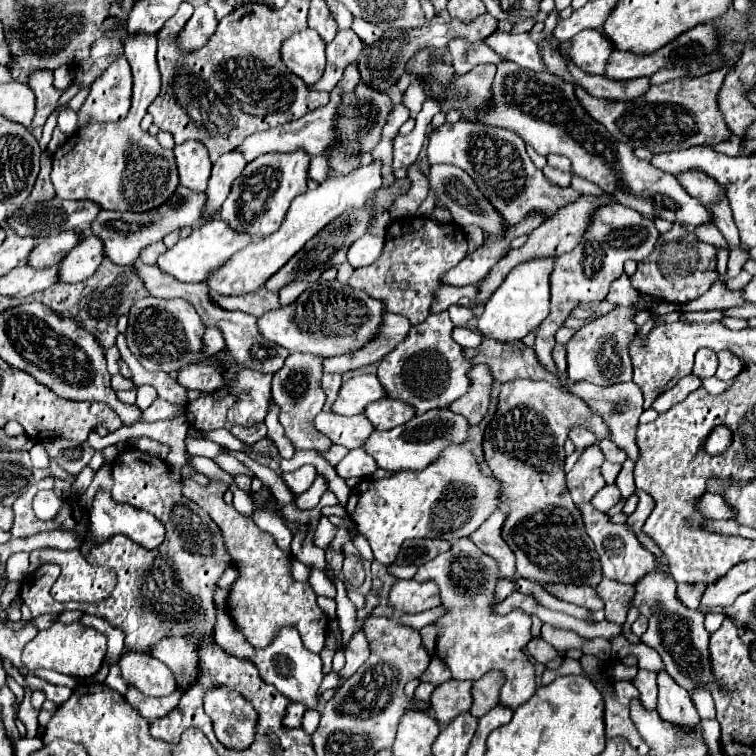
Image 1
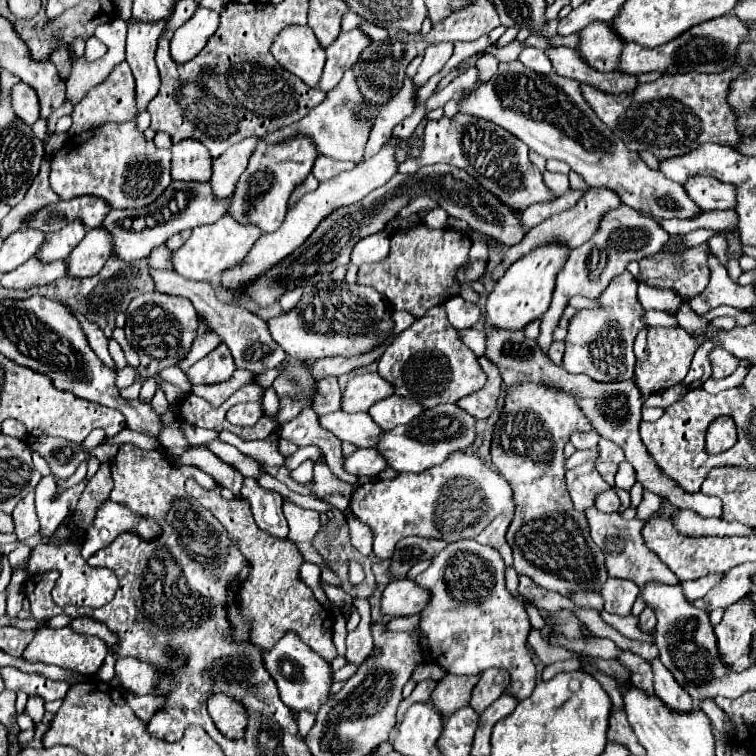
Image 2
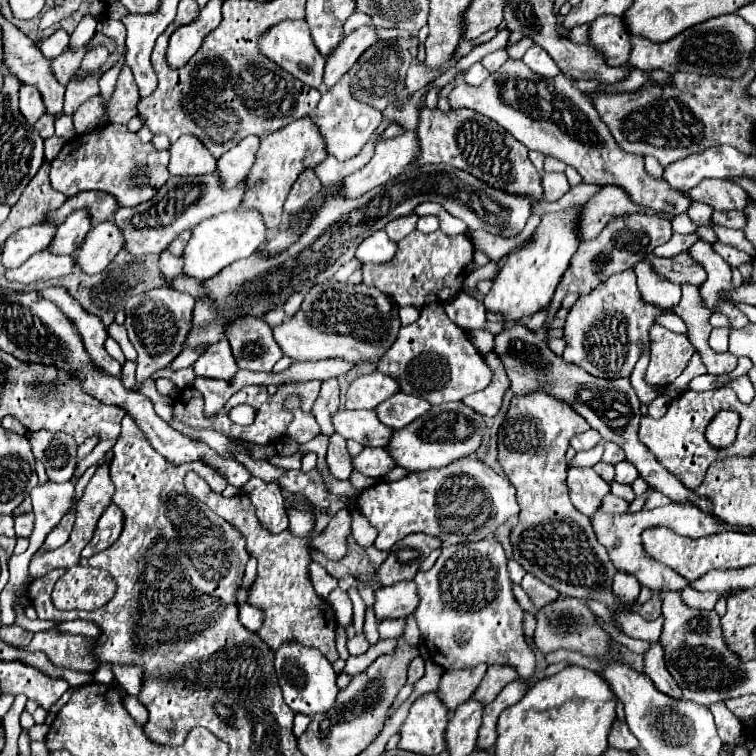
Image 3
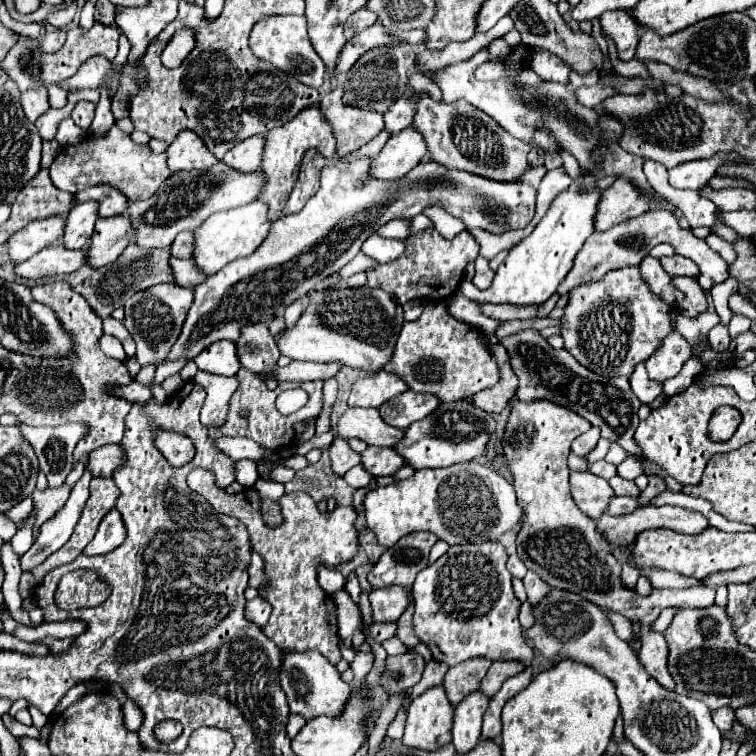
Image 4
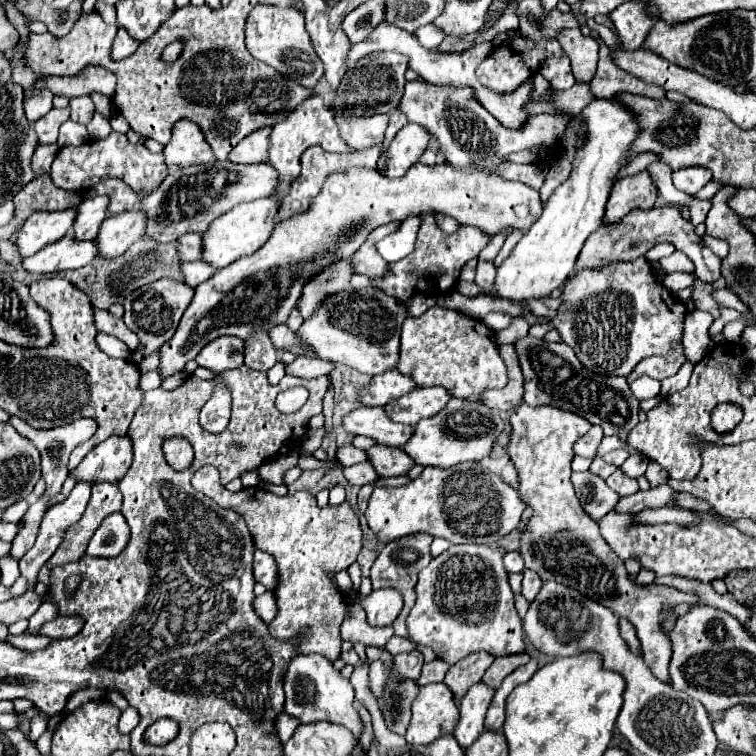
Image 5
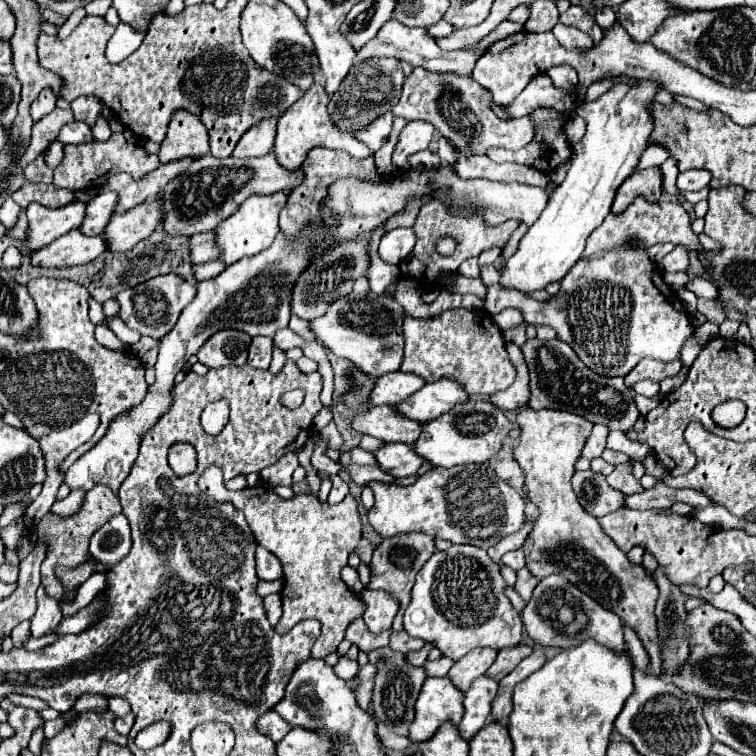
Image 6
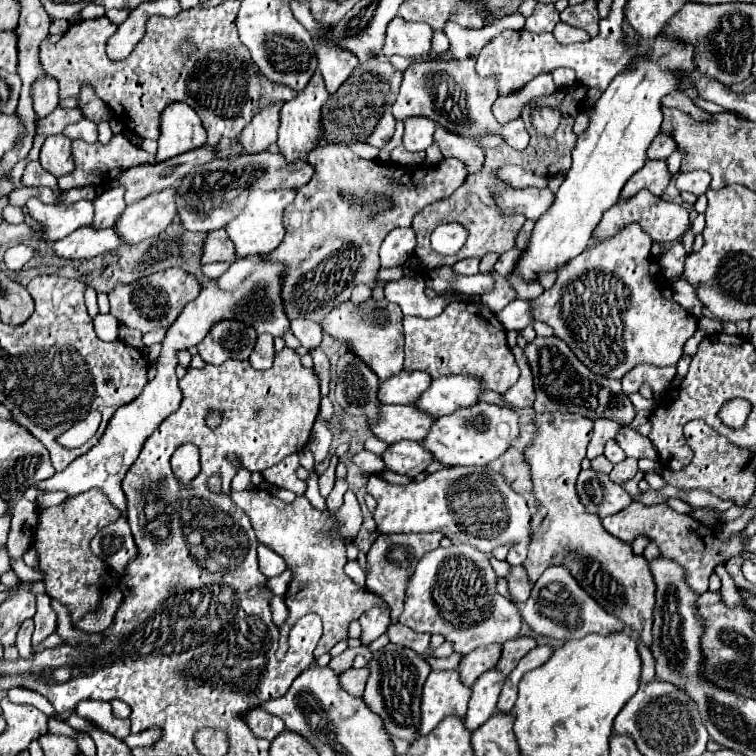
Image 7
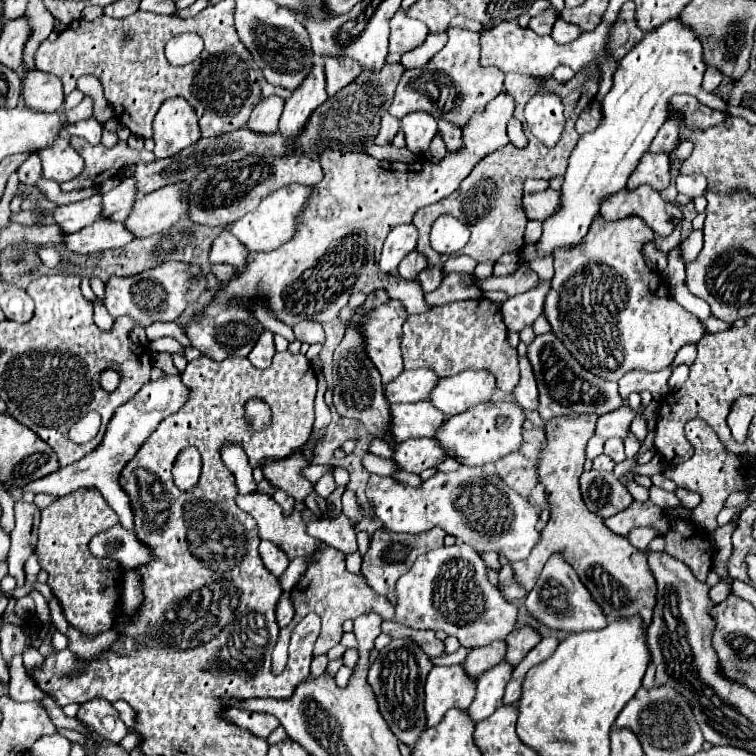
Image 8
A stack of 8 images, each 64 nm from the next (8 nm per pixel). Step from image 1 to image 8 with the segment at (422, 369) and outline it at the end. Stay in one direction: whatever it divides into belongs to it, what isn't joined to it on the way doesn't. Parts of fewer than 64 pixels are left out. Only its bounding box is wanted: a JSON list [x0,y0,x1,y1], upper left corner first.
[402,298,518,392]

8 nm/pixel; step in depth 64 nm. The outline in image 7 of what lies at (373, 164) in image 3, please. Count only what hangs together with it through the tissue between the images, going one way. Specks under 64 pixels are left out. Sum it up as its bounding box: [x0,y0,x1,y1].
[404,118,436,152]

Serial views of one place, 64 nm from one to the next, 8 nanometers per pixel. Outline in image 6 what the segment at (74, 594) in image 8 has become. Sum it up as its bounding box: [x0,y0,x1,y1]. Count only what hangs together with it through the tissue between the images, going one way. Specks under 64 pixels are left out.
[38,486,122,600]

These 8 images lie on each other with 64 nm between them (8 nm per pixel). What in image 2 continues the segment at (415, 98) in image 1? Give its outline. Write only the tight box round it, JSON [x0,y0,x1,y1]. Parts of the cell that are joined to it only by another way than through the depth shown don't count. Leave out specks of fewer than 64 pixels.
[414,42,452,92]

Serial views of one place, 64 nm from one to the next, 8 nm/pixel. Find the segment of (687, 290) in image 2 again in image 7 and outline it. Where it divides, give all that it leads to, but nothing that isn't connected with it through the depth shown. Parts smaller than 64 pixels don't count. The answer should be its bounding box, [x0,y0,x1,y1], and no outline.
[658,242,686,278]

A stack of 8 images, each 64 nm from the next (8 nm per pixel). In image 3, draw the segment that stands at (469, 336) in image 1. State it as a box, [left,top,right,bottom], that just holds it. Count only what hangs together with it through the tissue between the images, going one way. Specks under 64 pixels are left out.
[468,330,492,356]

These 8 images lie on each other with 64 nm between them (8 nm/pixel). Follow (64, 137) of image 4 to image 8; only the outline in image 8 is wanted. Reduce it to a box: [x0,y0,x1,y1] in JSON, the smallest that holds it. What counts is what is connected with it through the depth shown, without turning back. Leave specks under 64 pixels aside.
[66,118,102,144]

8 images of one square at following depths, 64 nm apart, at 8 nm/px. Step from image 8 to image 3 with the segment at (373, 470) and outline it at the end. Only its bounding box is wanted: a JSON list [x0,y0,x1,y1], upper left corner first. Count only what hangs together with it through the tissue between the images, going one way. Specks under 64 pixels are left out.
[328,438,352,480]

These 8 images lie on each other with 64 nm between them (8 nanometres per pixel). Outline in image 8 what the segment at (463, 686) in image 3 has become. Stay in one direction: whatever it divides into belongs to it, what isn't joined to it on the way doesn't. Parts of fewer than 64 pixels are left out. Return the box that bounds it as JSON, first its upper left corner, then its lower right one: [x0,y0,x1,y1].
[462,640,506,680]

